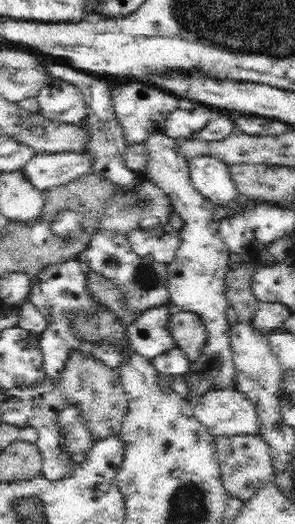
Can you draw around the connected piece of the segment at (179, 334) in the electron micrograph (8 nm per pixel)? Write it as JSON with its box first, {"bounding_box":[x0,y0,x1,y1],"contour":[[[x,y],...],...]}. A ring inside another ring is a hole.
{"bounding_box":[167,313,205,360],"contour":[[[171,313],[167,319],[167,332],[175,340],[175,345],[186,351],[192,360],[203,351],[205,328],[193,313]]]}

